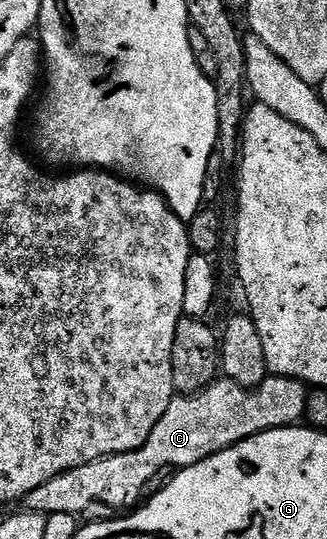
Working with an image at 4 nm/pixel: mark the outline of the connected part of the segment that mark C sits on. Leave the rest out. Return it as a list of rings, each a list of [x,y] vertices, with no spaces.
[[[273,374],[267,375],[266,379],[260,381],[257,388],[241,388],[236,382],[219,378],[202,392],[175,395],[168,410],[164,410],[164,418],[156,422],[156,430],[148,434],[148,442],[144,442],[144,446],[124,454],[105,456],[84,466],[76,466],[76,470],[68,470],[64,474],[56,474],[56,478],[44,482],[44,486],[39,486],[37,490],[32,490],[32,494],[26,496],[25,511],[41,512],[45,517],[52,514],[72,514],[81,517],[82,512],[93,504],[112,506],[115,510],[133,509],[147,495],[152,478],[156,478],[156,474],[187,468],[220,450],[228,450],[236,446],[236,442],[244,442],[261,432],[273,428],[295,427],[306,415],[307,395],[307,385],[302,381],[294,380],[291,376]]]

